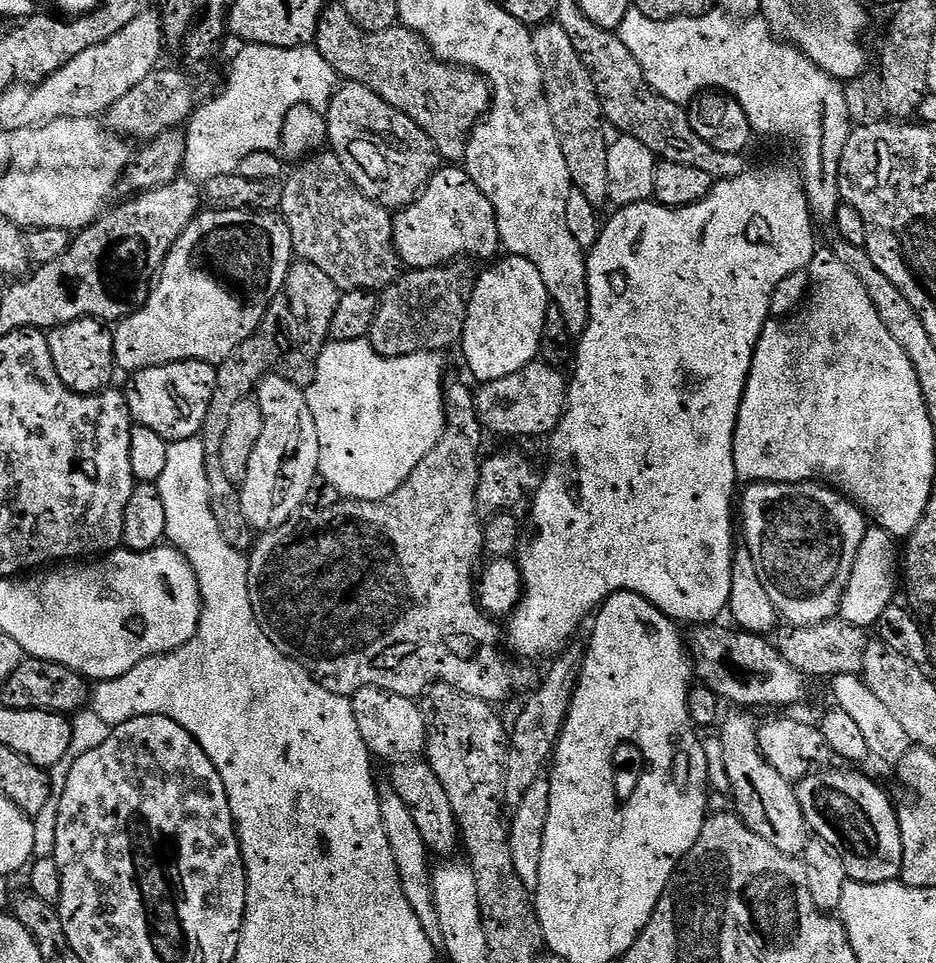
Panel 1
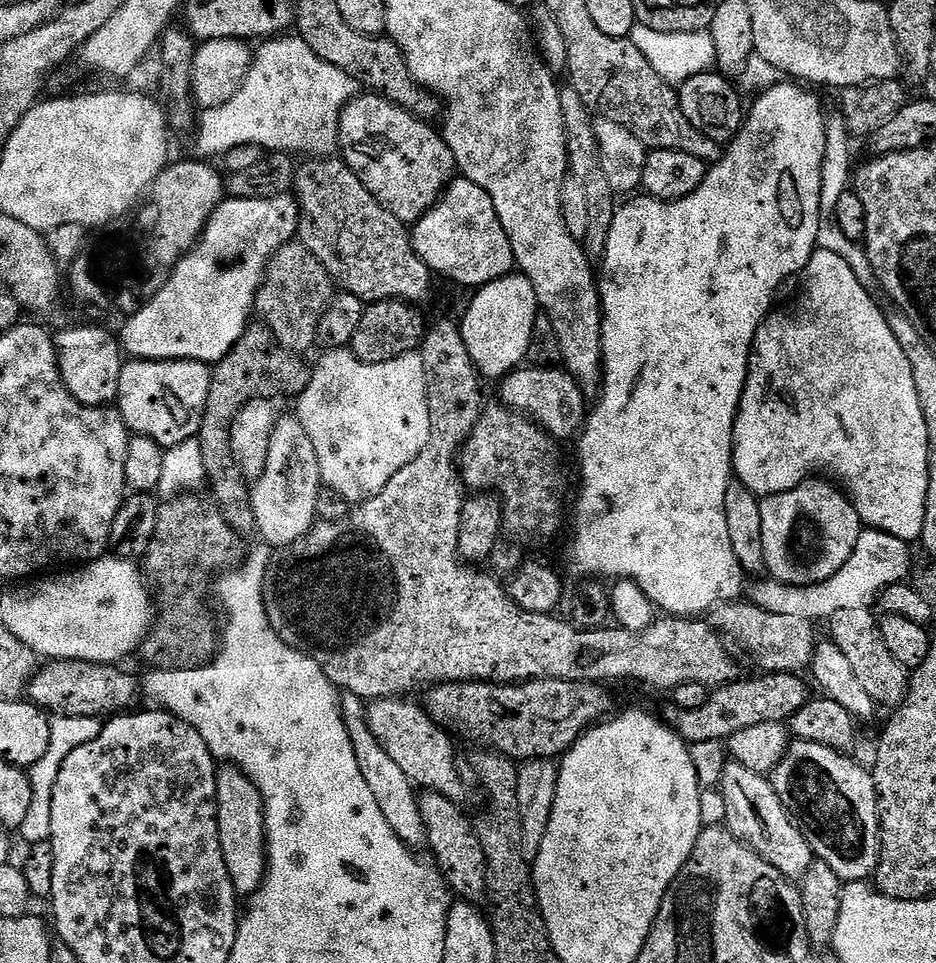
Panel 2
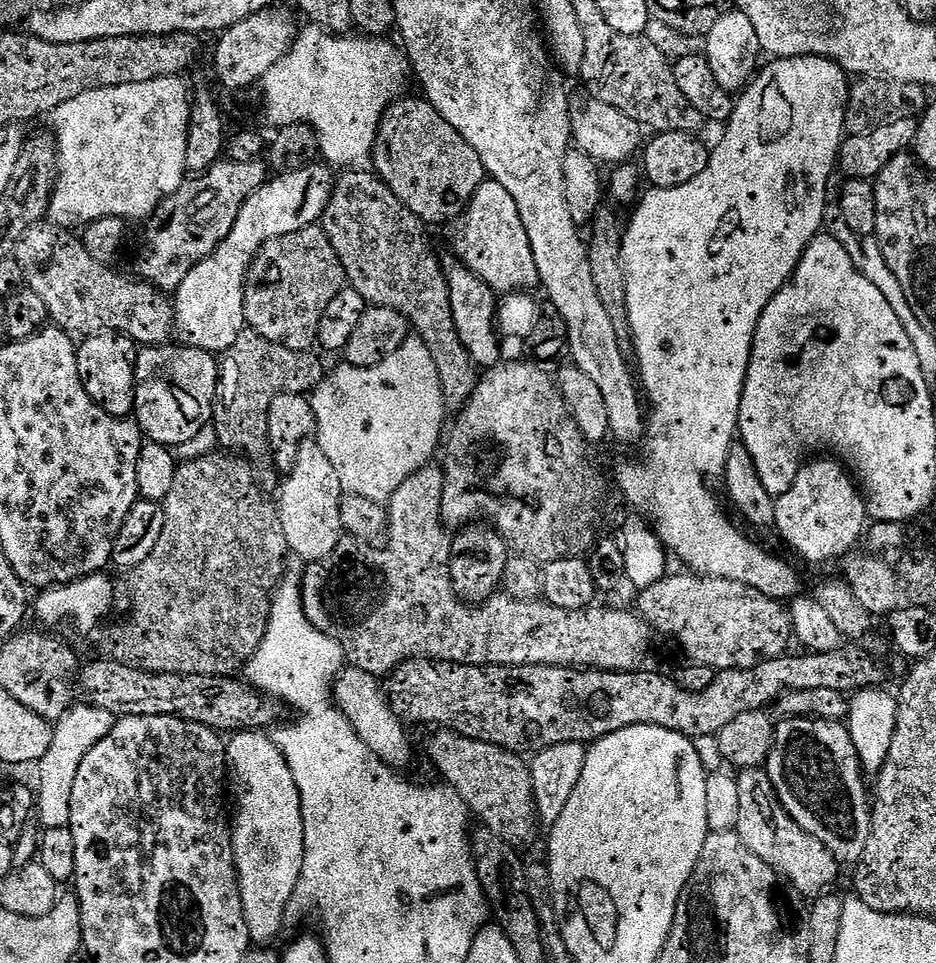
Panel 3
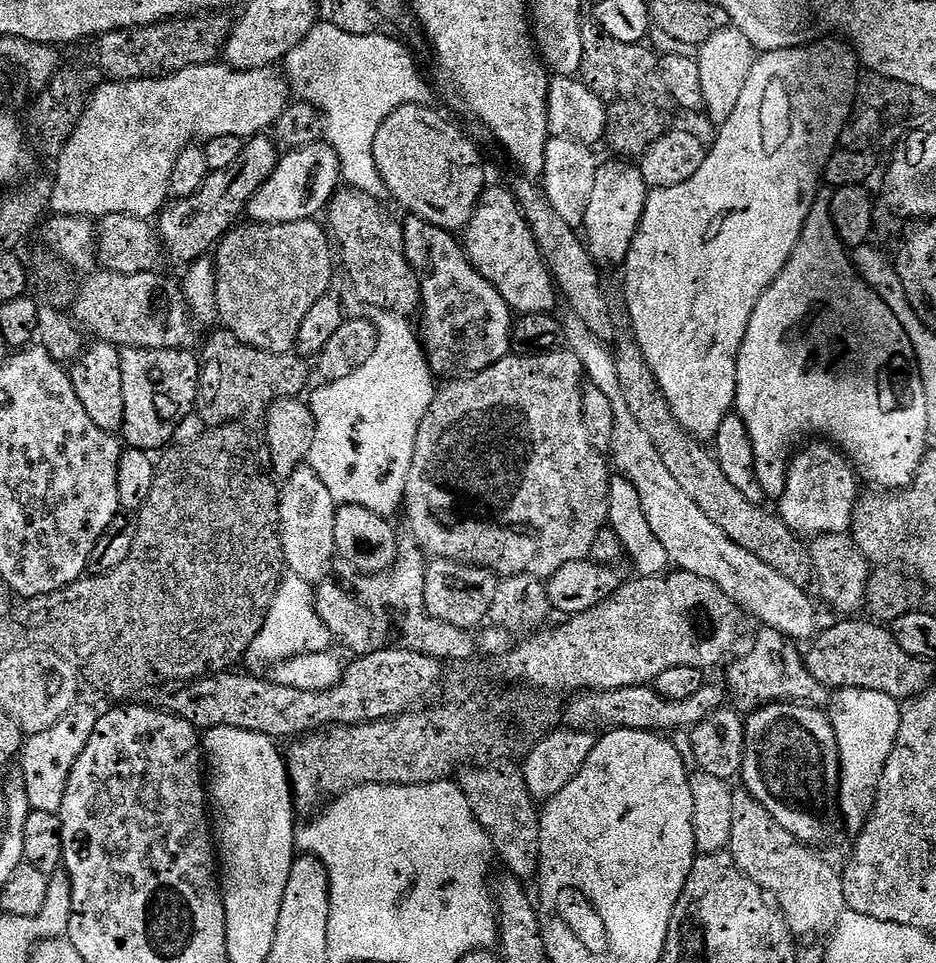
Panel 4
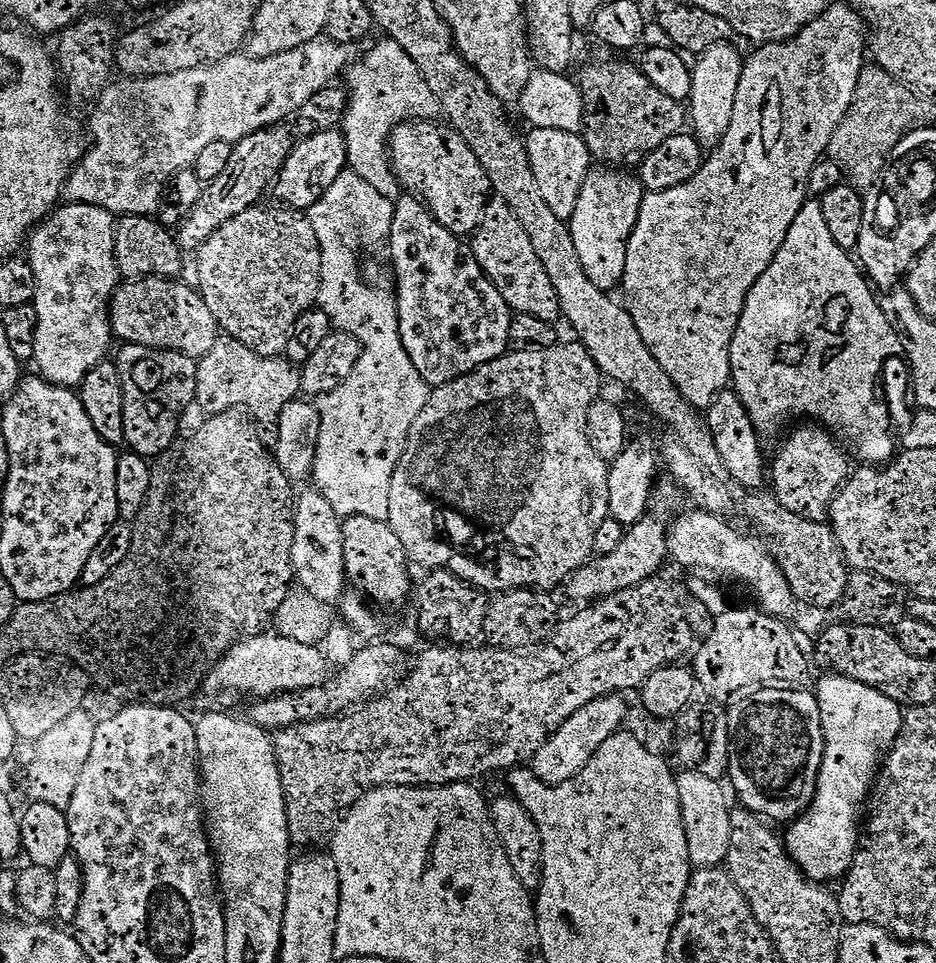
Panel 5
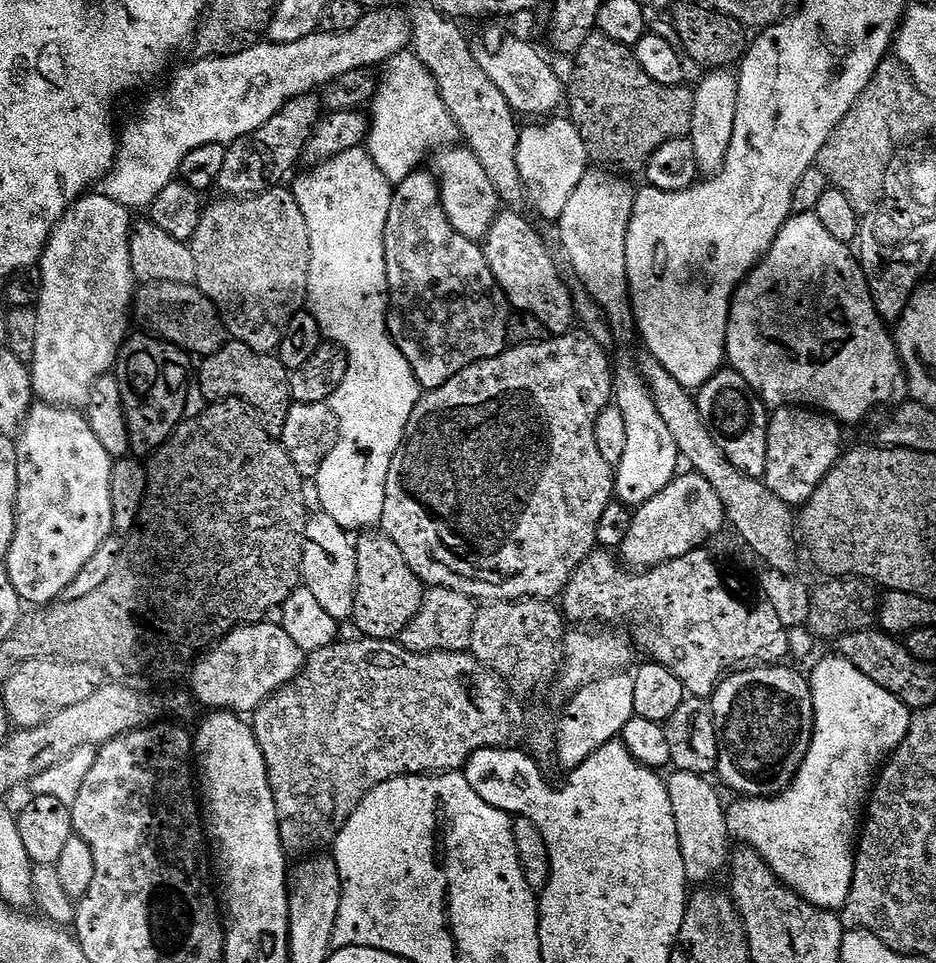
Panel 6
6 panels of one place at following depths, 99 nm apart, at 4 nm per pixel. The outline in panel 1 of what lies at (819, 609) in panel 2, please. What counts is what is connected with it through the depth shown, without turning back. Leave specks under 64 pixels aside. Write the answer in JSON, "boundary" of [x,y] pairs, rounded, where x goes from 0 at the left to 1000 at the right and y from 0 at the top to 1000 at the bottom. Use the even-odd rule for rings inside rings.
{"boundary":[[[929,546],[924,549],[917,578],[909,593],[906,611],[902,614],[896,641],[921,653],[935,651],[946,634],[956,624],[962,611],[962,569],[956,558],[941,548]]]}

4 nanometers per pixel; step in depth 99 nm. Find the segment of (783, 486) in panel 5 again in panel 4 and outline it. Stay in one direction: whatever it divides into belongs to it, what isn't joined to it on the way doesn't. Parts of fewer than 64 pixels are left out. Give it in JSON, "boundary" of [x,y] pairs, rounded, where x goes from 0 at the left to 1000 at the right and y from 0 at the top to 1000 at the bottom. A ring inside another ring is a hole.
{"boundary":[[[880,459],[869,461],[872,461],[869,465],[851,468],[842,483],[838,513],[831,520],[831,535],[843,550],[856,559],[882,555],[900,557],[910,547],[910,534],[917,522],[917,494],[901,469]]]}

